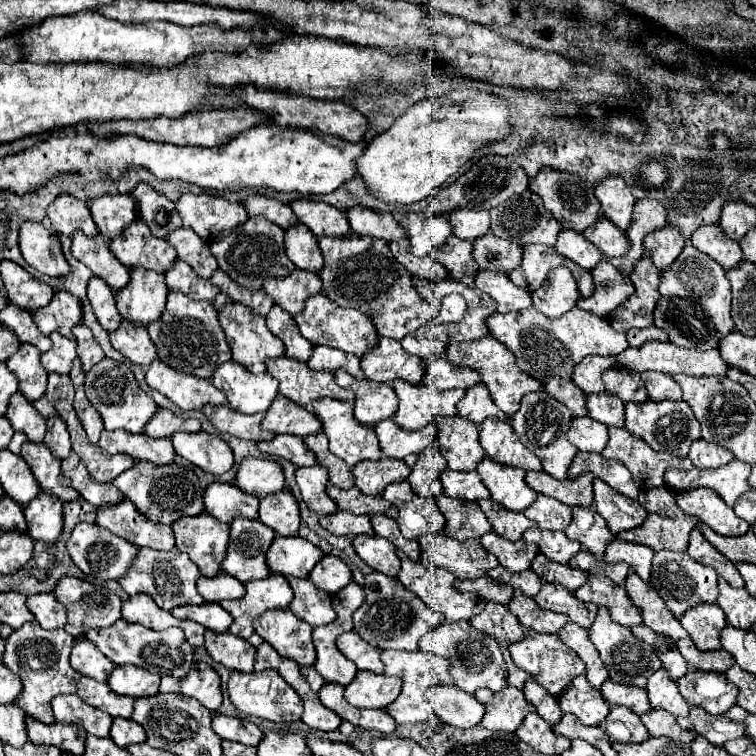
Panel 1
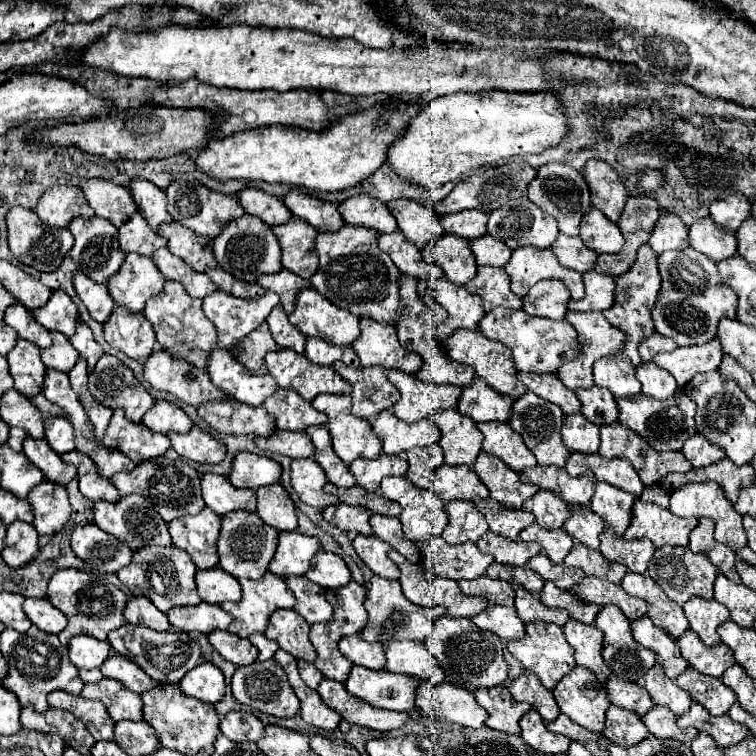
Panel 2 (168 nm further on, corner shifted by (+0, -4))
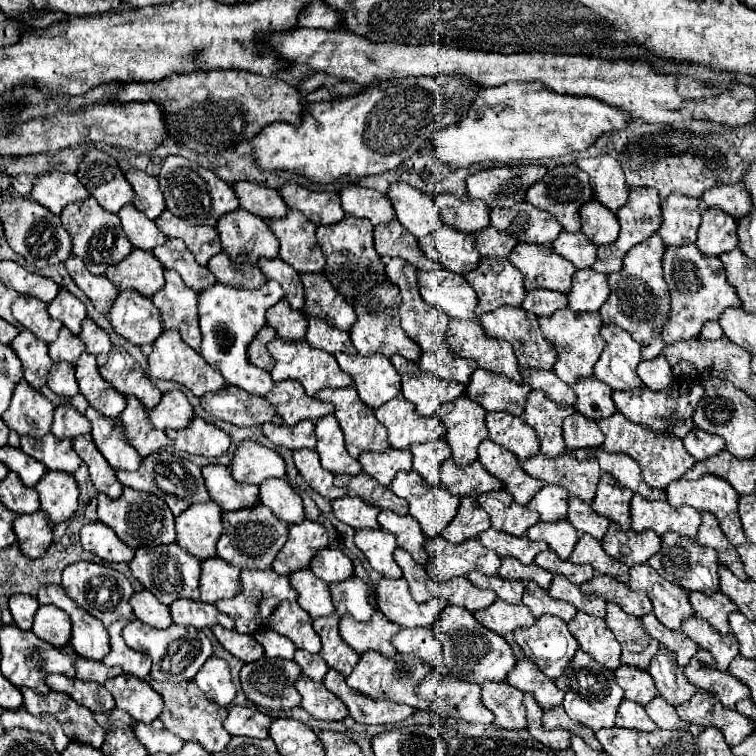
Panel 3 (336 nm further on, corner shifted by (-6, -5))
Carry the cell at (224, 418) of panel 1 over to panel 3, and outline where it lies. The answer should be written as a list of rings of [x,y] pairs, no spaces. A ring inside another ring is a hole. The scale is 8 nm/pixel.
[[[226,386],[216,394],[206,394],[200,398],[200,404],[210,416],[234,426],[262,426],[266,422],[272,422],[274,426],[284,424],[268,400],[250,396],[236,386]]]

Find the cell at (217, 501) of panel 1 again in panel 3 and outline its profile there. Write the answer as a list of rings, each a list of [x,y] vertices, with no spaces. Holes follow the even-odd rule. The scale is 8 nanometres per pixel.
[[[204,466],[202,476],[210,498],[222,506],[222,512],[242,510],[258,504],[258,486],[238,484],[228,466]]]

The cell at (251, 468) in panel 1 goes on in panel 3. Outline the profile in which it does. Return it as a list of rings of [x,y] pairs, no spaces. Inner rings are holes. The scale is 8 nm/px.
[[[254,440],[240,442],[230,470],[234,480],[240,484],[262,484],[268,478],[286,476],[284,458]]]

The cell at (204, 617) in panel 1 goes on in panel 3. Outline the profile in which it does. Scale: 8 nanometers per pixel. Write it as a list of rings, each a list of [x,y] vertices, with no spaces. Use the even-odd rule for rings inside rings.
[[[176,600],[170,606],[172,622],[182,626],[194,626],[194,628],[212,628],[220,624],[222,628],[232,628],[234,622],[224,612],[220,612],[212,604],[194,602],[194,600]]]

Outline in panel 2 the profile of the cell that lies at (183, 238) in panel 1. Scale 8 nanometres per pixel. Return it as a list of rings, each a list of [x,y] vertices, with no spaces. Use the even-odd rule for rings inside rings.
[[[178,221],[162,223],[158,227],[158,235],[166,237],[170,253],[182,257],[192,269],[206,271],[208,267],[218,265],[214,261],[212,241],[208,237],[196,235],[194,231],[186,229],[182,223],[178,223]]]

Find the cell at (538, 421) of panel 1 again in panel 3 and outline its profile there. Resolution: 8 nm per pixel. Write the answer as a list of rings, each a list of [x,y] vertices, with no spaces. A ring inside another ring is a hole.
[[[532,390],[528,394],[522,418],[528,426],[536,430],[540,452],[544,456],[560,458],[566,454],[566,446],[562,438],[562,422],[570,414],[574,414],[572,406],[562,408],[556,402],[548,400],[540,390]]]

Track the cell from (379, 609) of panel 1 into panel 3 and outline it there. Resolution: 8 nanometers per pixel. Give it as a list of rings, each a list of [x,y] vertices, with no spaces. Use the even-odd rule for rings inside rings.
[[[382,578],[374,592],[380,612],[400,628],[432,628],[444,606],[448,606],[444,598],[432,598],[424,604],[414,602],[404,578]]]

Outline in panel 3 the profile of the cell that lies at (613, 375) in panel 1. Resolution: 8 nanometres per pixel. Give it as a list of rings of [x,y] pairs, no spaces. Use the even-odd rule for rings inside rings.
[[[604,324],[600,334],[606,340],[606,348],[594,366],[594,376],[612,390],[640,388],[642,382],[636,372],[642,360],[640,344],[628,332],[612,324]]]

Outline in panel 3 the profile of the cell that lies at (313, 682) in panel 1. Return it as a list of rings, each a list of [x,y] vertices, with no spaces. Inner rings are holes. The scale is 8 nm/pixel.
[[[296,650],[296,656],[294,660],[300,664],[302,672],[312,678],[314,682],[320,682],[324,680],[326,672],[328,672],[328,664],[322,660],[320,654],[308,654],[306,650]]]

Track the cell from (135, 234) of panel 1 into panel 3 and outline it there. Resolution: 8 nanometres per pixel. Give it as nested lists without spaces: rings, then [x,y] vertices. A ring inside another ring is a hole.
[[[126,204],[118,212],[118,216],[122,220],[122,228],[126,232],[126,238],[130,240],[130,244],[134,248],[154,250],[156,246],[168,242],[168,238],[156,228],[154,220],[150,220],[148,216],[144,216],[144,212],[136,210],[132,204]]]

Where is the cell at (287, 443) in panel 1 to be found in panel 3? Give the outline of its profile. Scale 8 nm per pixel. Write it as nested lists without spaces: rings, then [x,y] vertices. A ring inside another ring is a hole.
[[[310,420],[298,422],[296,426],[264,424],[262,432],[272,444],[278,444],[278,446],[284,446],[284,448],[290,448],[290,450],[300,450],[300,448],[314,450],[314,446],[316,446],[314,424]]]

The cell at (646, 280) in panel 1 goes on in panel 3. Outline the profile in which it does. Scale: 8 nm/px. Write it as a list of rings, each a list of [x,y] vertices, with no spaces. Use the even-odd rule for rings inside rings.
[[[654,234],[652,238],[640,242],[624,256],[624,268],[608,276],[610,284],[610,298],[600,308],[600,316],[604,324],[616,324],[632,334],[632,338],[642,346],[642,358],[652,360],[664,348],[660,338],[662,326],[668,318],[670,310],[670,292],[662,278],[662,254],[666,246],[662,244],[660,236]]]

